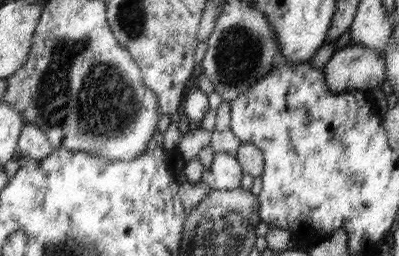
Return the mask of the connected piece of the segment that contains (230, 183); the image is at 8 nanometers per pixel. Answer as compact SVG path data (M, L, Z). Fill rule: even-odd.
M214 153L214 160L202 173L201 180L212 189L232 190L240 187L244 175L240 162L230 153Z

